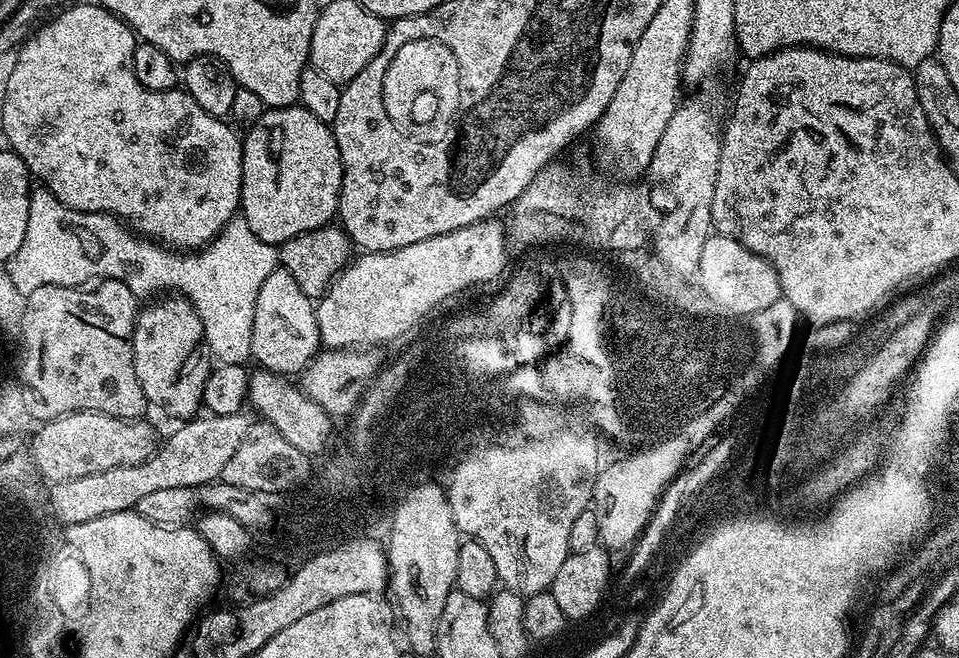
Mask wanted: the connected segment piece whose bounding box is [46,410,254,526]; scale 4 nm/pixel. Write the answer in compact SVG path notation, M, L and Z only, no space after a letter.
M241 410L234 414L222 414L214 416L211 414L200 414L190 420L185 420L179 425L177 432L168 436L168 441L161 443L156 452L146 462L138 466L114 466L110 470L102 470L98 474L86 474L86 478L74 478L73 480L61 480L51 485L47 493L50 512L57 516L64 523L64 526L73 524L91 525L100 520L106 514L115 512L126 512L135 509L136 504L150 490L170 490L174 486L202 486L220 480L222 470L230 457L236 453L238 446L246 438L254 423L254 416L251 411Z

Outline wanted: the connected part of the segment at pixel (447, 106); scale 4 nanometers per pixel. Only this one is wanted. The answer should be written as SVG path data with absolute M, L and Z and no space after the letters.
M411 40L406 42L406 46L401 46L398 49L398 54L394 54L394 58L390 58L390 62L386 66L386 78L382 78L382 102L386 106L386 114L392 125L411 136L413 140L417 142L443 141L448 127L451 124L453 127L462 108L460 71L455 52L452 52L450 46L446 46L441 40Z

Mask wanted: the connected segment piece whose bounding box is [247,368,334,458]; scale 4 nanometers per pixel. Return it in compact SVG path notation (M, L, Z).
M261 368L255 371L249 375L248 380L247 401L249 405L258 414L260 412L263 415L261 417L271 424L276 432L282 434L292 446L297 447L302 453L307 454L310 458L322 455L332 438L333 417L305 395L297 385L296 387L292 385L287 377Z

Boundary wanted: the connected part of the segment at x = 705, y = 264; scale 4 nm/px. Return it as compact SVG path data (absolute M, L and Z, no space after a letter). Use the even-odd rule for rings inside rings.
M713 234L709 236L706 246L702 246L700 261L694 273L695 279L700 279L700 288L708 295L709 305L721 308L732 316L742 318L753 317L758 311L769 311L774 309L776 299L781 299L780 279L771 264L762 259L754 258L754 253L746 250L742 242L738 242L729 236ZM756 262L758 274L762 276L748 276L748 264Z

